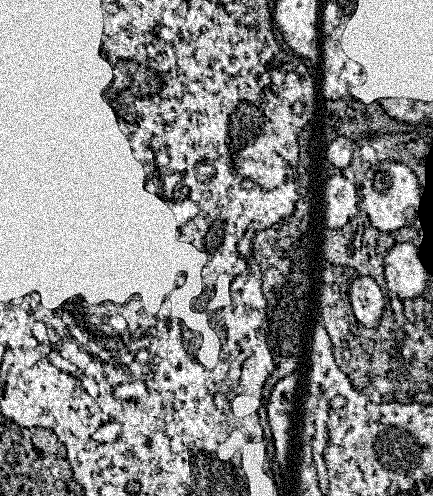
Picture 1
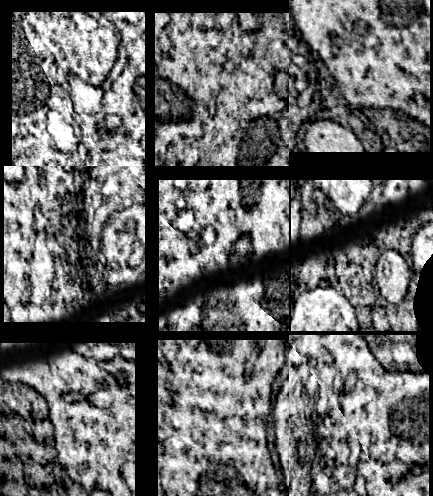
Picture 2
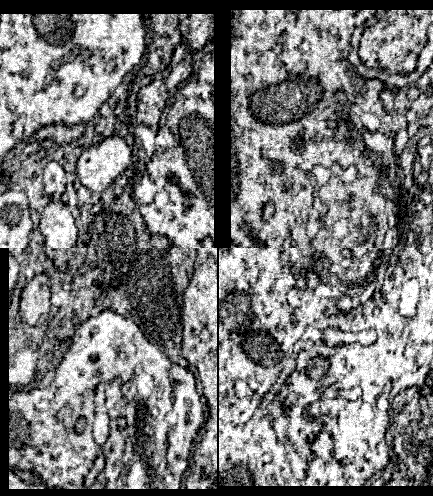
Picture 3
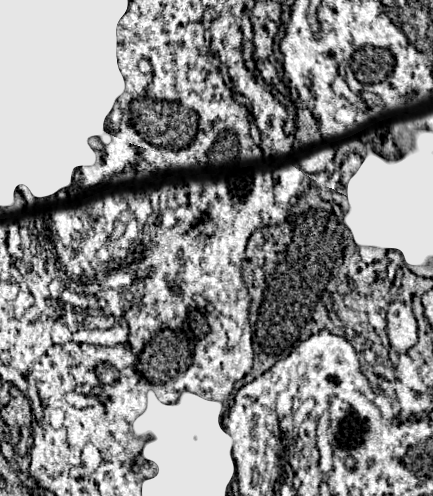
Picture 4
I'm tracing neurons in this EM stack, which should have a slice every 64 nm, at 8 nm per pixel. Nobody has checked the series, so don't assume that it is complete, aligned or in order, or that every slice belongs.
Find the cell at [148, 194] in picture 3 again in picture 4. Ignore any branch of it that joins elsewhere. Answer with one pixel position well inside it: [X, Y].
[288, 180]

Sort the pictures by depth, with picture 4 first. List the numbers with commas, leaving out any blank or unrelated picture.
4, 3, 2, 1

